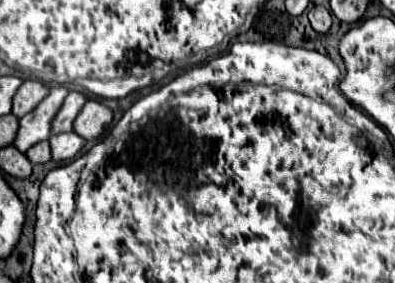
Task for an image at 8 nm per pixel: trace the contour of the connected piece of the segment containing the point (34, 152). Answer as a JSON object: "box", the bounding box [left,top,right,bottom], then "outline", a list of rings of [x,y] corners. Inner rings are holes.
{"box":[27,141,51,163],"outline":[[[43,141],[43,143],[37,143],[33,149],[29,149],[27,153],[27,159],[31,163],[47,163],[51,161],[51,149],[49,149],[49,143]]]}

